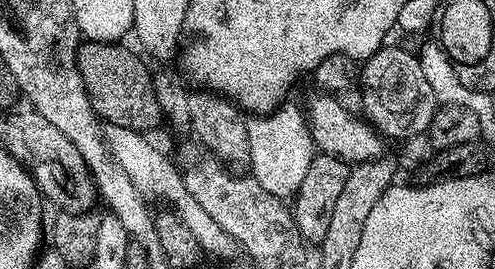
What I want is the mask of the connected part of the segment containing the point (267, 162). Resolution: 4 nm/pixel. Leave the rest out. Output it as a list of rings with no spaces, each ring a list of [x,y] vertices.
[[[275,109],[269,113],[258,113],[246,121],[250,150],[249,174],[260,183],[261,188],[283,201],[296,195],[300,183],[308,176],[309,165],[316,154],[307,116],[303,112],[301,115],[298,111],[286,110]]]

